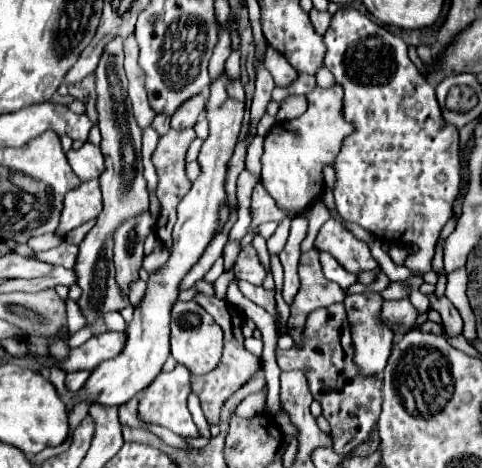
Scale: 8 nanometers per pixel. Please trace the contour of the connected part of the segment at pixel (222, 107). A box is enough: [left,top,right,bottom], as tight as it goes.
[73,73,245,405]

